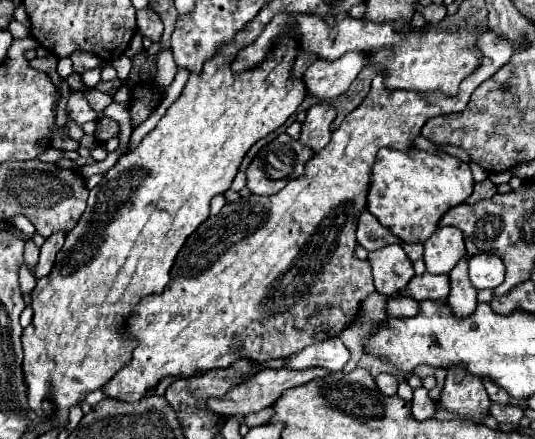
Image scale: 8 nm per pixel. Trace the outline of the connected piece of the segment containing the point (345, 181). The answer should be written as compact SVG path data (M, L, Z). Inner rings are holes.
M487 29L485 33L481 33L481 37L477 37L477 49L481 49L481 55L483 55L483 61L481 65L461 81L459 85L459 93L455 97L449 97L445 93L419 93L419 91L389 91L389 97L387 97L387 91L381 87L377 89L377 77L373 79L373 85L371 85L371 91L369 95L365 97L365 101L345 117L345 121L341 123L341 127L337 131L333 131L331 135L331 141L319 151L313 155L313 159L307 163L307 171L303 177L287 183L279 193L271 195L271 197L261 197L261 195L249 195L237 203L227 203L219 215L211 215L203 225L199 225L199 229L187 239L187 243L183 245L183 249L179 251L173 267L171 267L171 281L167 283L165 291L161 295L149 295L145 297L137 307L135 307L135 313L127 319L125 323L125 335L127 339L135 339L137 341L137 347L133 349L133 359L129 365L125 365L109 383L105 383L101 389L107 397L111 399L121 399L121 401L139 401L147 395L149 389L157 387L157 383L163 379L163 377L177 377L177 375L183 375L183 377L195 377L195 375L201 375L205 373L205 369L219 369L219 367L229 367L233 365L239 357L247 355L255 361L271 361L271 359L279 359L279 357L287 357L291 353L297 353L299 349L305 349L307 345L313 345L313 343L319 343L321 339L327 339L327 335L331 337L337 337L343 329L347 329L357 317L359 313L359 305L361 301L371 295L375 291L373 287L373 275L371 275L371 265L369 261L359 261L355 259L355 247L357 247L357 239L355 239L355 229L357 229L357 219L359 219L359 213L365 209L367 205L367 189L369 189L369 173L371 173L371 167L377 159L377 151L381 147L393 147L393 149L399 149L399 151L405 151L409 147L413 147L413 141L415 137L421 133L421 127L427 123L427 119L435 117L435 115L451 115L451 113L459 113L467 107L469 103L469 97L471 93L483 83L487 81L489 77L493 77L495 71L499 71L499 67L503 67L511 55L513 55L513 43L505 37L499 37L495 35L491 29ZM311 321L317 321L315 323L315 333L299 333L299 337L279 337L279 335L273 335L275 331L283 333L283 331L305 331L305 327L311 323Z

